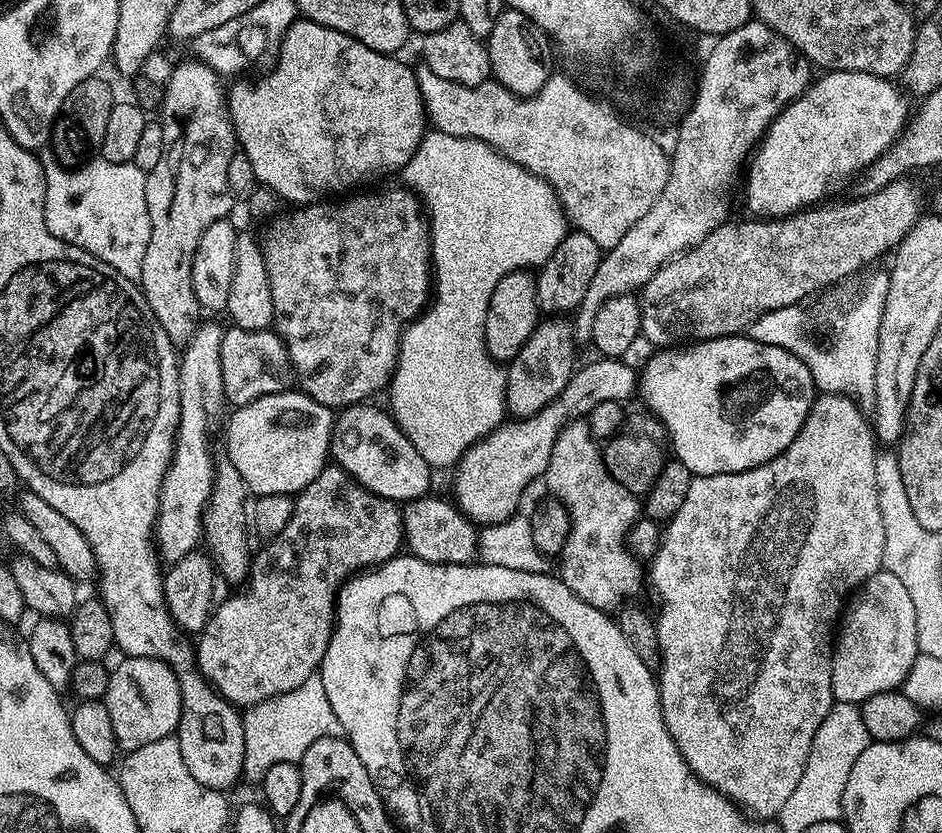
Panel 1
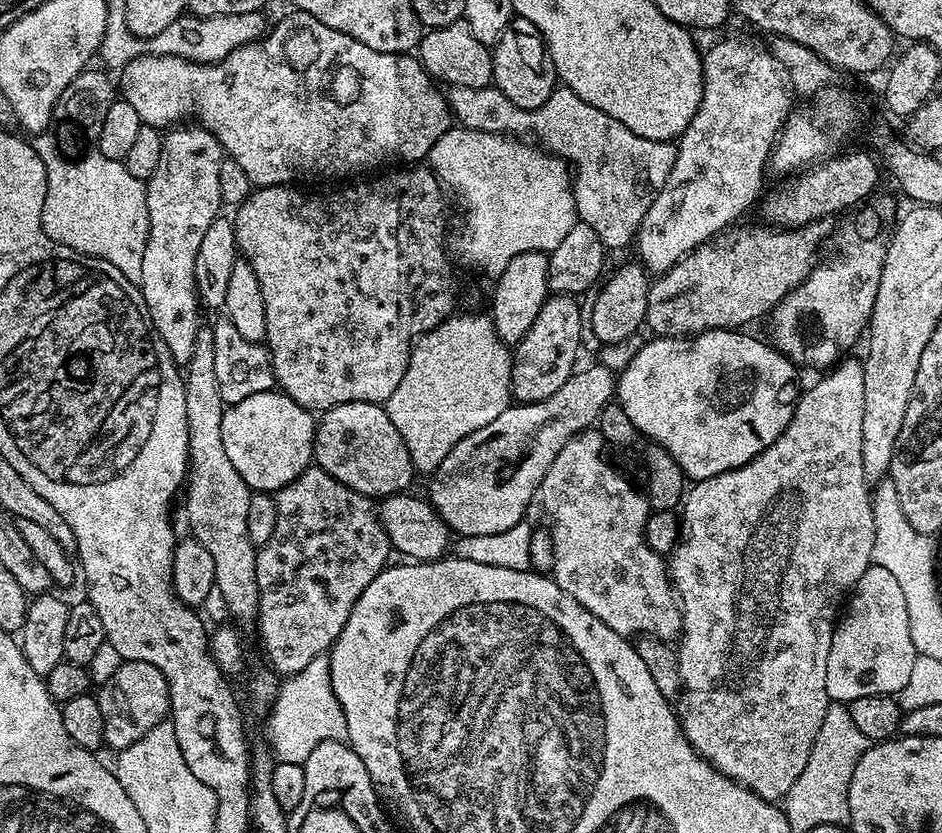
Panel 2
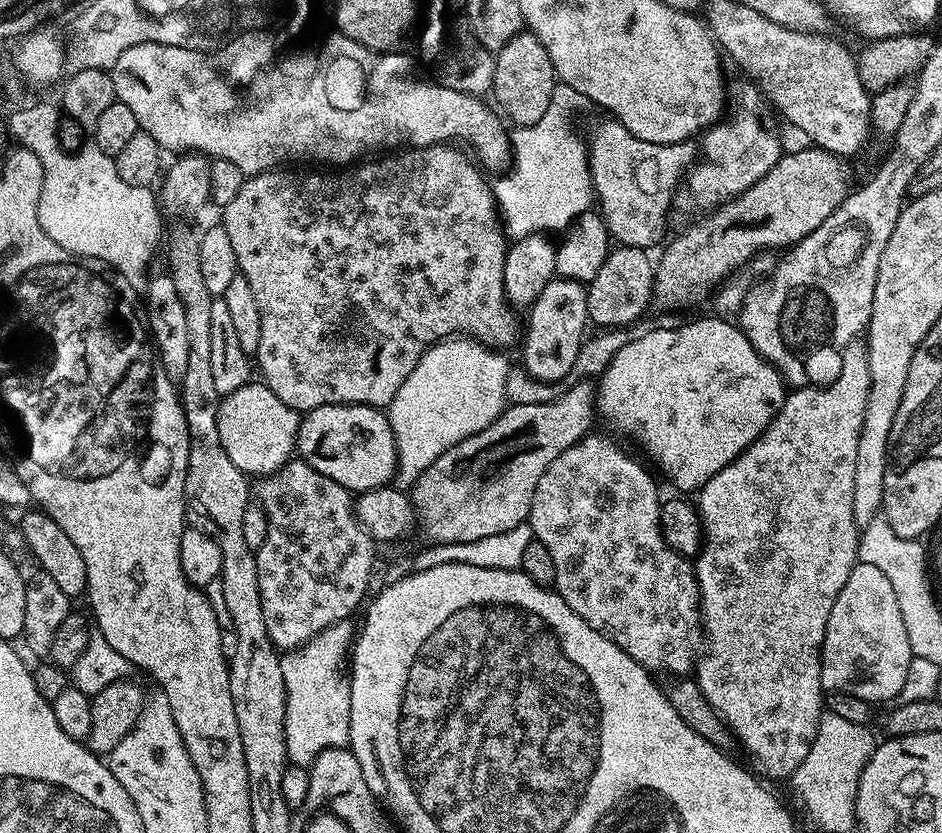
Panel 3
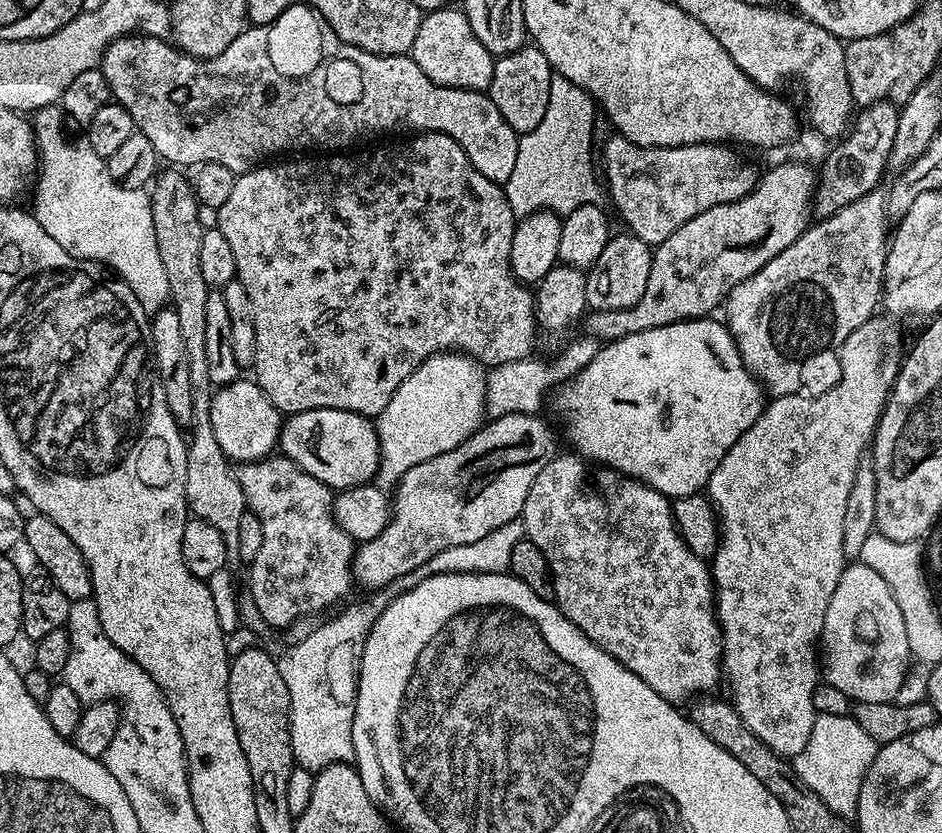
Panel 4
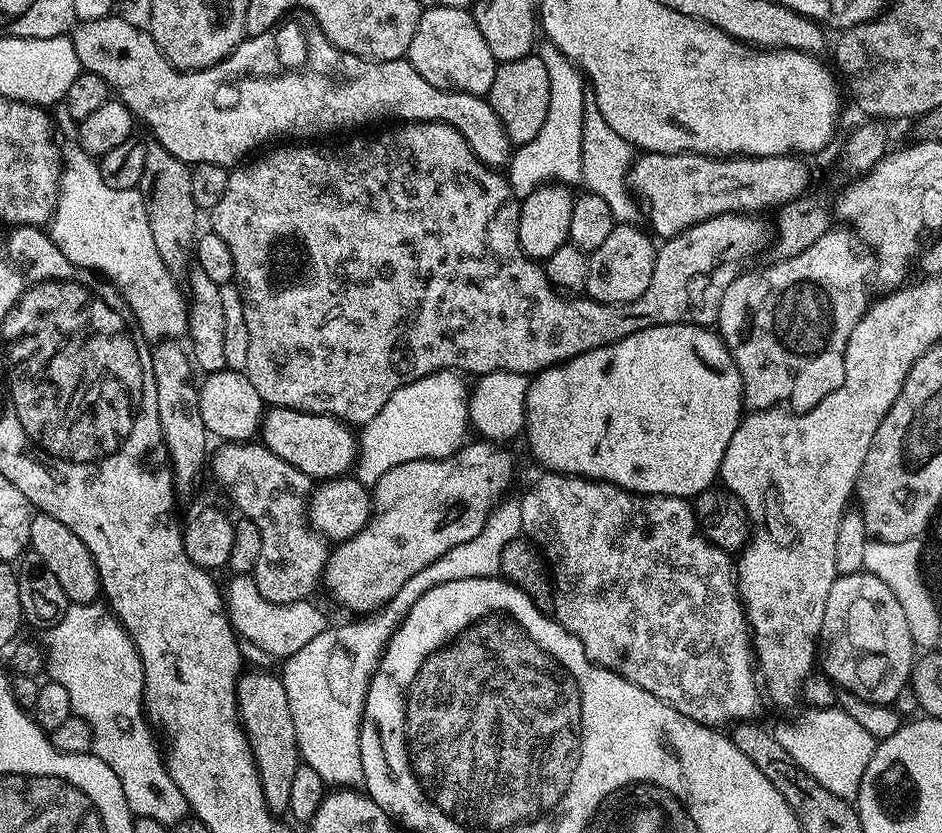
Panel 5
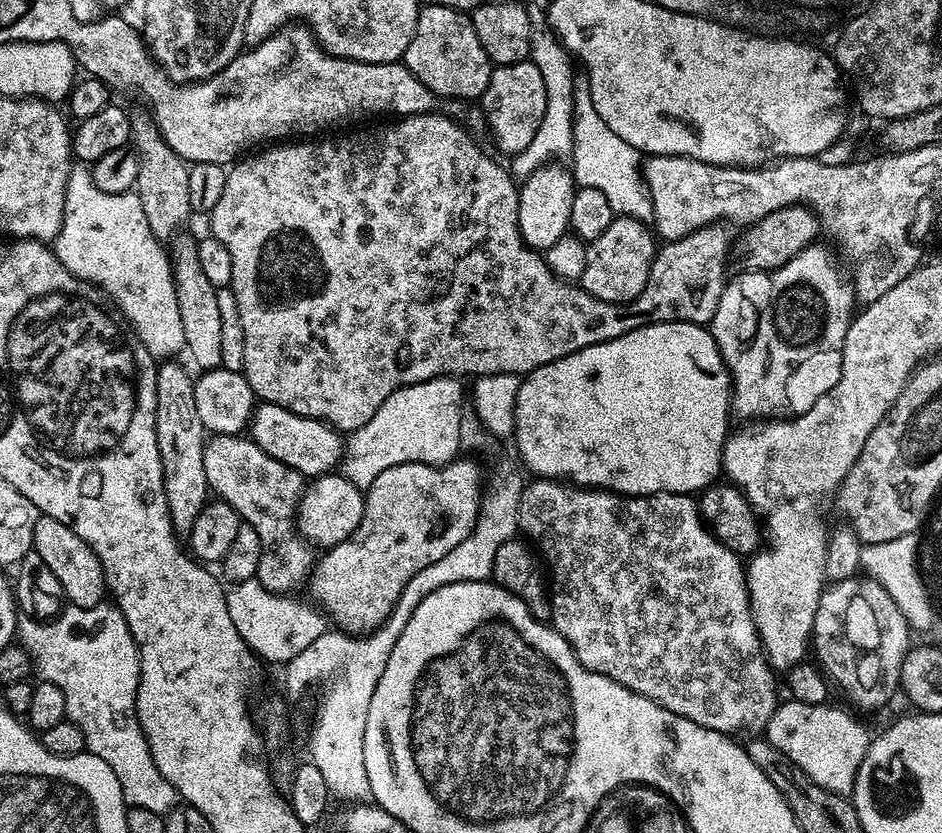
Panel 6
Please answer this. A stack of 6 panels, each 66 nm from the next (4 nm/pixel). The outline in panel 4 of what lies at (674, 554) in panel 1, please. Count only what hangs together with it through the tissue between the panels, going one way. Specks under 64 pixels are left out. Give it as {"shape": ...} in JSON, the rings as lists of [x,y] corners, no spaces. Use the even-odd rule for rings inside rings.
{"shape":[[[880,318],[866,321],[840,347],[840,381],[821,396],[801,398],[800,396],[778,396],[765,407],[764,413],[730,446],[726,458],[718,462],[714,474],[708,480],[706,495],[716,510],[720,525],[720,543],[717,544],[710,560],[712,583],[716,589],[716,616],[720,619],[720,635],[724,638],[722,653],[722,672],[726,684],[732,687],[731,703],[736,713],[750,726],[752,733],[759,740],[766,742],[770,750],[779,756],[795,758],[806,750],[806,742],[810,742],[810,730],[814,730],[817,712],[814,710],[814,690],[818,683],[818,645],[822,626],[826,618],[826,606],[830,606],[830,598],[838,586],[846,567],[846,557],[842,546],[842,522],[846,519],[846,498],[850,494],[850,486],[854,486],[856,472],[866,456],[866,449],[876,434],[876,424],[884,413],[884,404],[888,401],[890,391],[890,372],[888,376],[888,336],[884,333],[884,324]]]}

